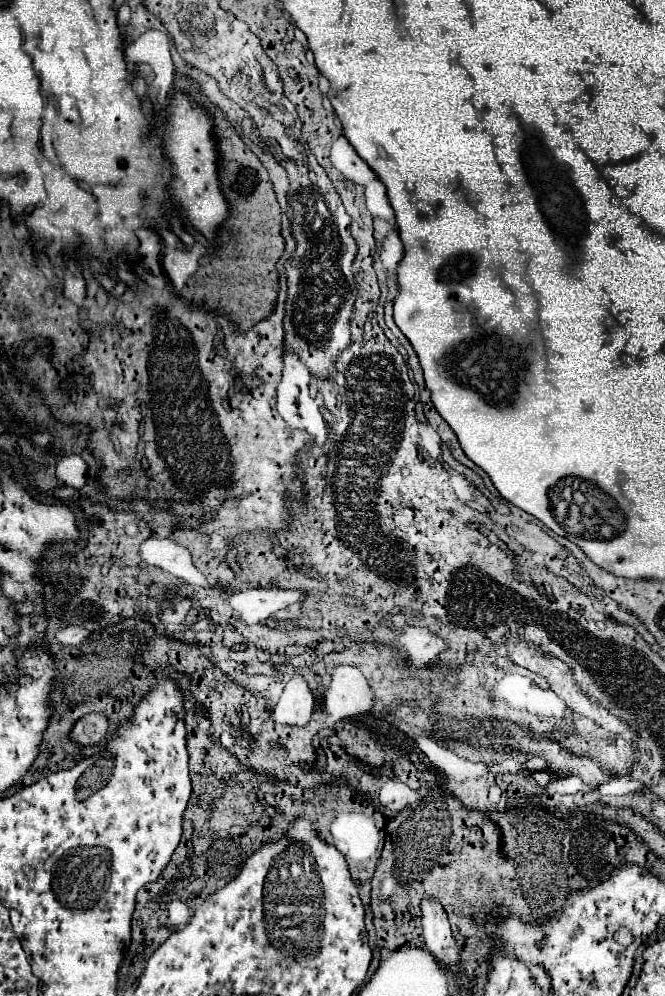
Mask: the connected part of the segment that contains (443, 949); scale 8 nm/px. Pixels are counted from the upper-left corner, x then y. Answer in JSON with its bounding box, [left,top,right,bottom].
[421,899,459,977]

